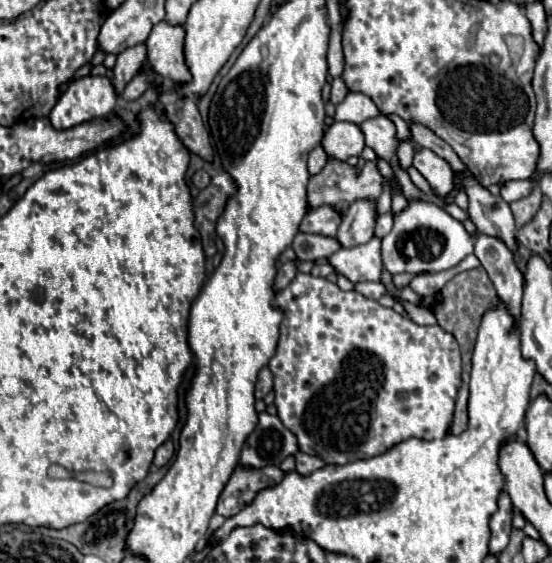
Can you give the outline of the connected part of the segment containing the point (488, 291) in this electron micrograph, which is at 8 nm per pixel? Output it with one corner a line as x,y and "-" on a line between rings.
483,267
477,269
469,269
469,271
461,271
457,273
443,289
443,303
437,305
435,317
439,321
439,325
449,331
451,335
455,335
459,347
461,347
461,355
463,355
463,385
459,389
457,395
457,405
455,405
455,419
451,425
451,433
463,433
469,425
469,417
467,417
467,397
469,397
469,369
471,369
471,355
473,355
473,345
475,345
475,337
477,337
477,327
481,321
481,315
493,307
497,303
497,291
487,275
487,271

